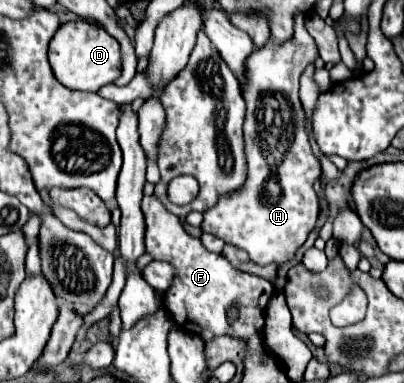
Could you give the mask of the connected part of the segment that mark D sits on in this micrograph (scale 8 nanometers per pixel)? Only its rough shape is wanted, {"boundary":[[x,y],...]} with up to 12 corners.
{"boundary":[[62,24],[56,80],[96,92],[120,76],[120,44],[100,24]]}

